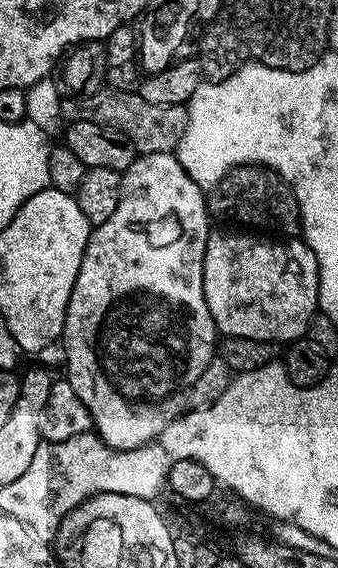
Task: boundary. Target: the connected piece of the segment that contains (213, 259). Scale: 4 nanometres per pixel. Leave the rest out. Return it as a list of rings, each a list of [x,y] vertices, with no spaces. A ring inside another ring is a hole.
[[[238,228],[222,229],[226,230],[211,229],[202,261],[204,296],[215,327],[231,338],[244,336],[248,340],[275,344],[301,339],[318,310],[318,261],[312,248],[294,236],[275,240],[270,236],[257,238],[254,234],[241,234]]]

